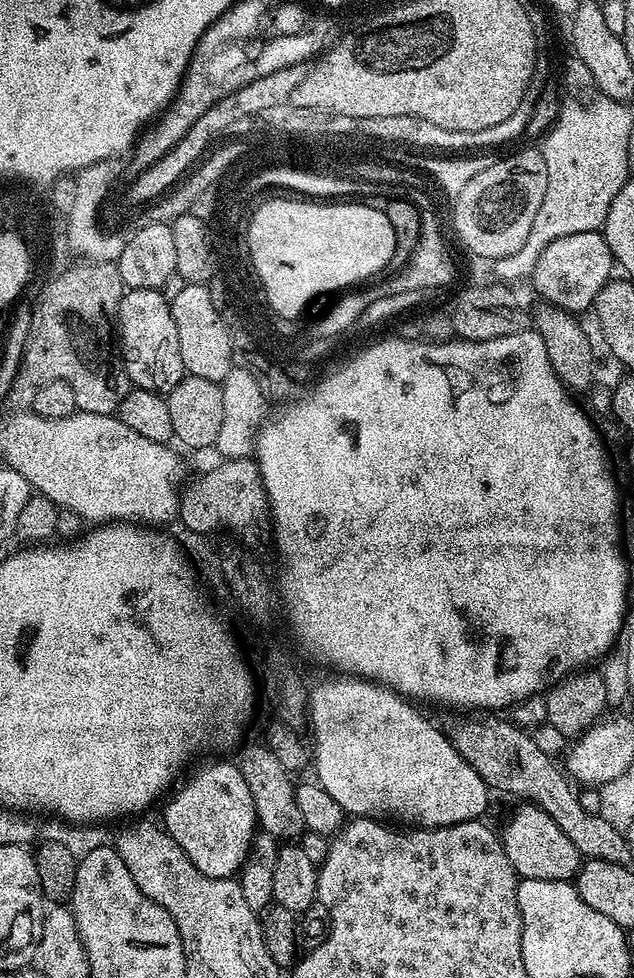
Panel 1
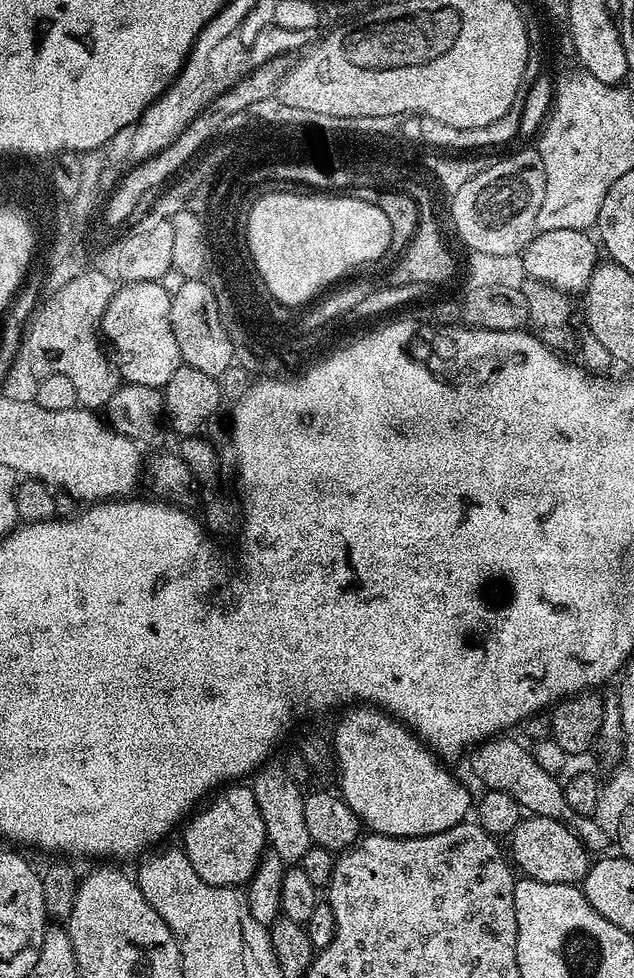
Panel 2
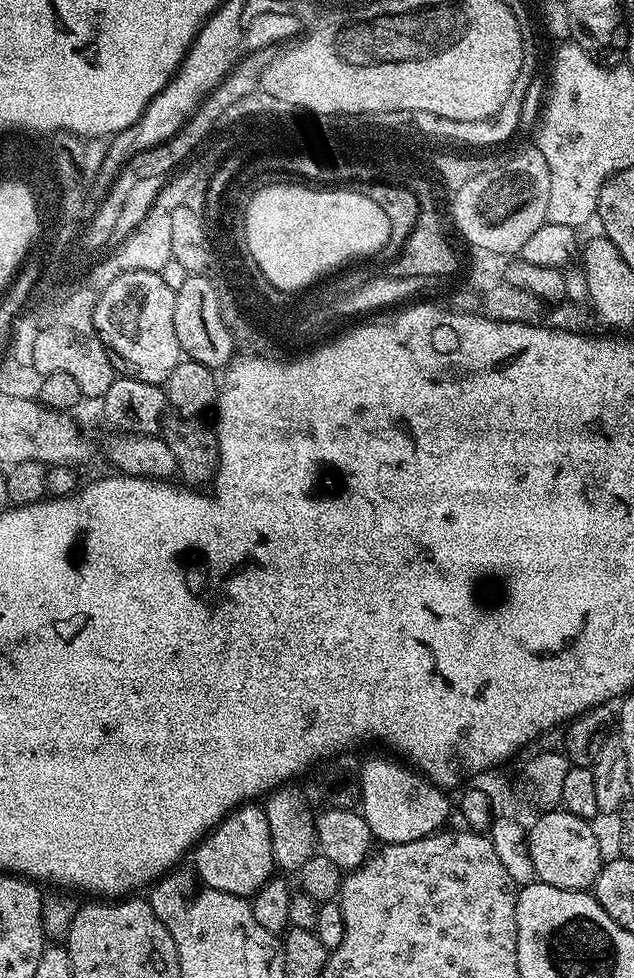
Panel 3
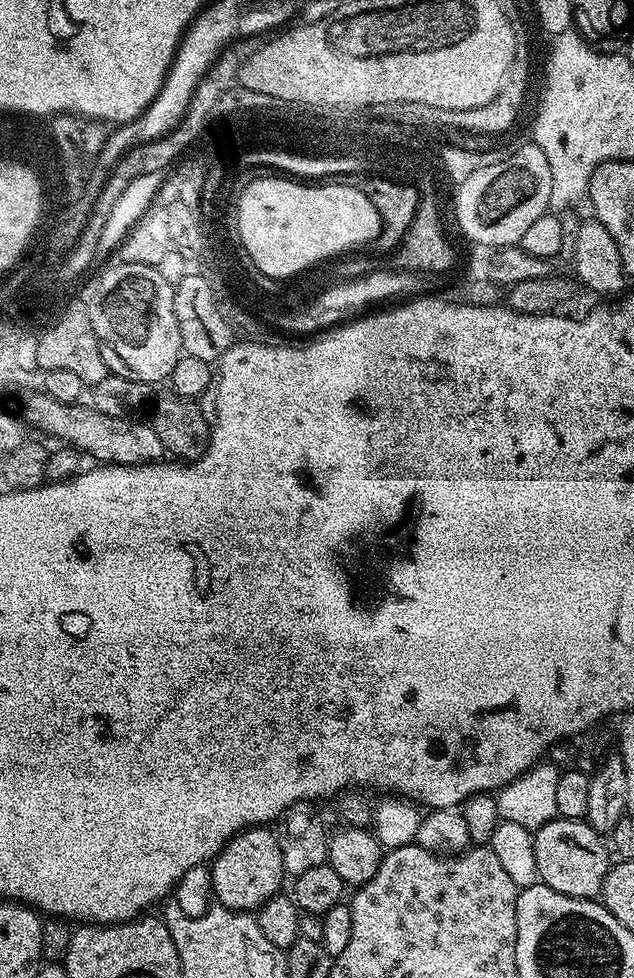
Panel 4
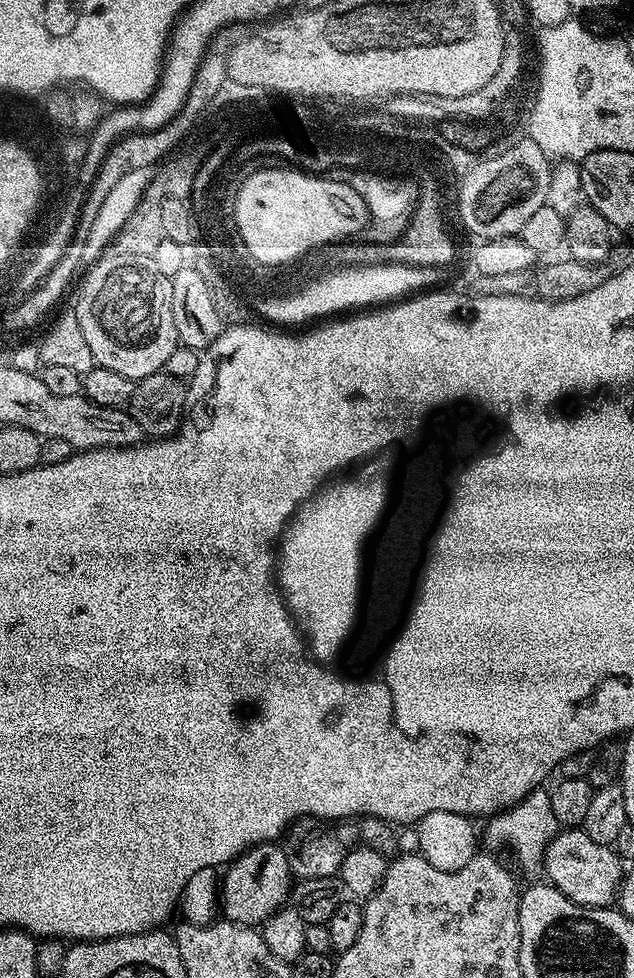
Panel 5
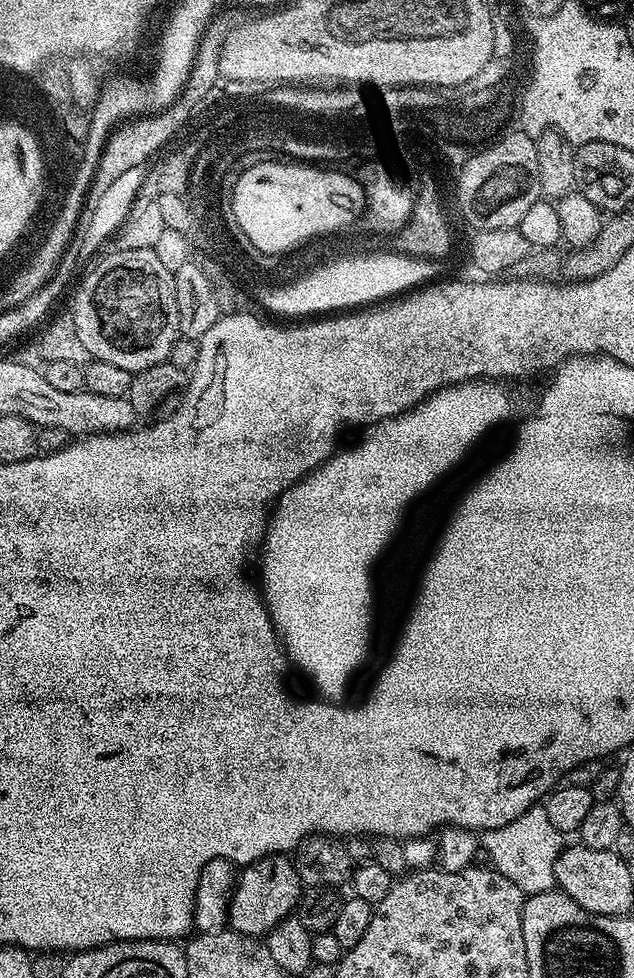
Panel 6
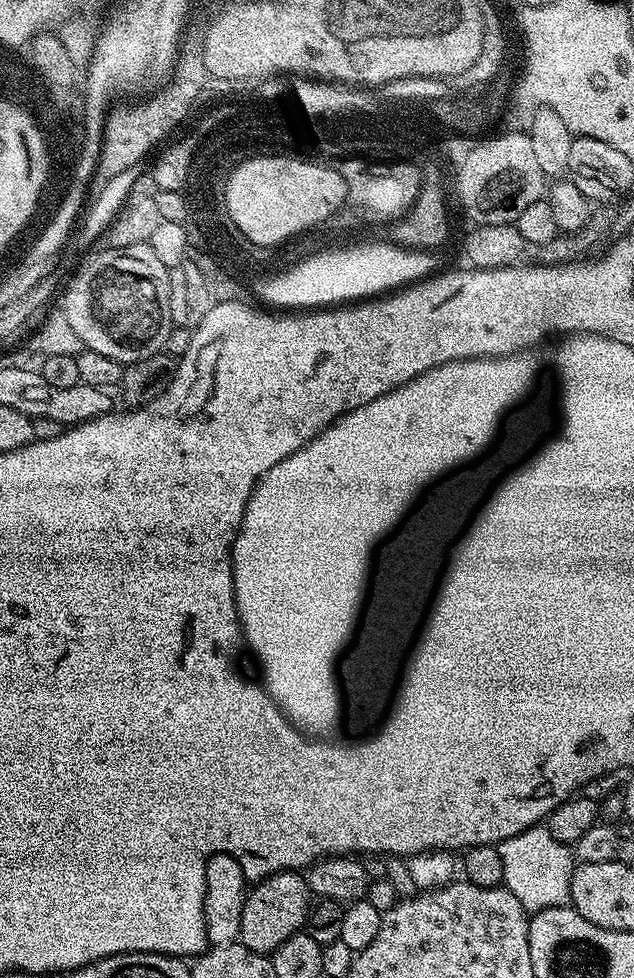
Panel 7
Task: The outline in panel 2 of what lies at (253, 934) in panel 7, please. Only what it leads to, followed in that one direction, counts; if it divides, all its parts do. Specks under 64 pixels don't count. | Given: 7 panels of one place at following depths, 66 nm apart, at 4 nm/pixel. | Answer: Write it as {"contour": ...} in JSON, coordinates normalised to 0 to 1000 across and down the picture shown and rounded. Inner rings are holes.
{"contour":[[[385,800],[358,803],[334,817],[295,835],[289,844],[290,872],[300,877],[300,885],[312,890],[312,898],[319,898],[319,902],[331,902],[331,906],[358,908],[390,905],[423,863],[420,840],[413,840],[407,820],[396,805]]]}

